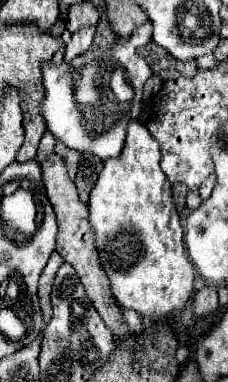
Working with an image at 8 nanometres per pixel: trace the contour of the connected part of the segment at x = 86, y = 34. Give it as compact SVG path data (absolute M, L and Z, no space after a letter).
M93 25L75 31L73 37L71 37L71 41L65 47L65 61L71 61L73 57L85 53L93 45L93 37L95 37L95 27Z

